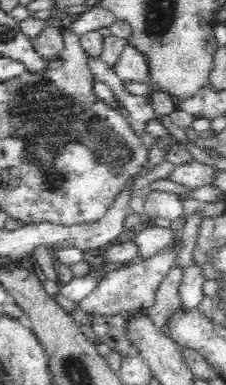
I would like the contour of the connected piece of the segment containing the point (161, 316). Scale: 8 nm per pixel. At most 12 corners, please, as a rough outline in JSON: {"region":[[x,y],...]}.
{"region":[[175,262],[146,310],[157,328],[167,333],[166,322],[181,308],[178,288],[184,267]]}

